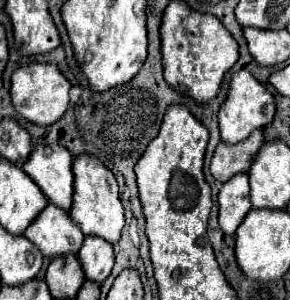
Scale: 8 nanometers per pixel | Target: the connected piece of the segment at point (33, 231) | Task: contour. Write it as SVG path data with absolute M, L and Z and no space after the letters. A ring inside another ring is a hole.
M51 203L27 227L25 237L33 245L37 245L43 257L49 257L49 259L77 255L85 241L85 235L71 221L71 217Z

